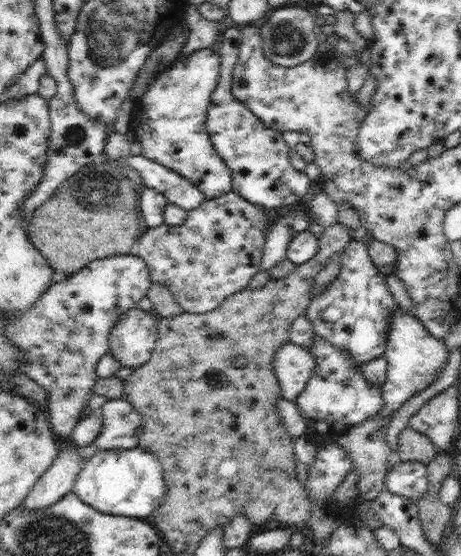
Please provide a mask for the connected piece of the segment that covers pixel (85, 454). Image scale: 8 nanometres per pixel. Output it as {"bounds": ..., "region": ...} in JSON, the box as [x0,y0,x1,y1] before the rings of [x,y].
{"bounds":[80,398,143,468],"region":[[[123,398],[109,399],[99,410],[103,415],[101,434],[93,444],[80,447],[81,468],[99,450],[130,449],[138,446],[143,415]]]}

